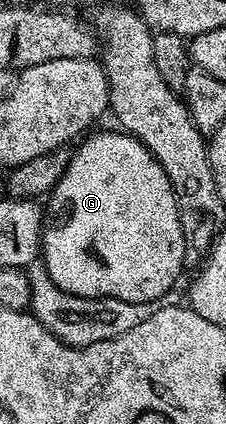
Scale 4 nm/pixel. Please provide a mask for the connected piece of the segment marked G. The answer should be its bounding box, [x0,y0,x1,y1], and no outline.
[41,130,187,302]

